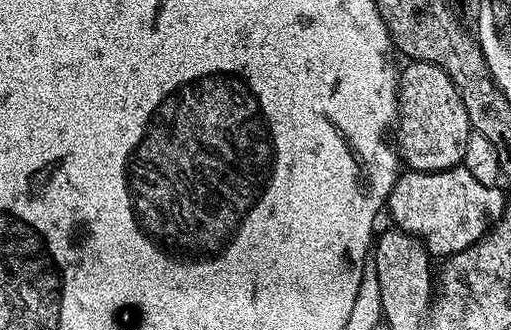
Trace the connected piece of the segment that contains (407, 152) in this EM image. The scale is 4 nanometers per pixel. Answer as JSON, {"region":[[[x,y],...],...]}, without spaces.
{"region":[[[407,61],[400,70],[398,80],[398,117],[396,149],[401,161],[411,171],[452,169],[466,155],[472,133],[468,111],[456,84],[440,68],[427,62]]]}

